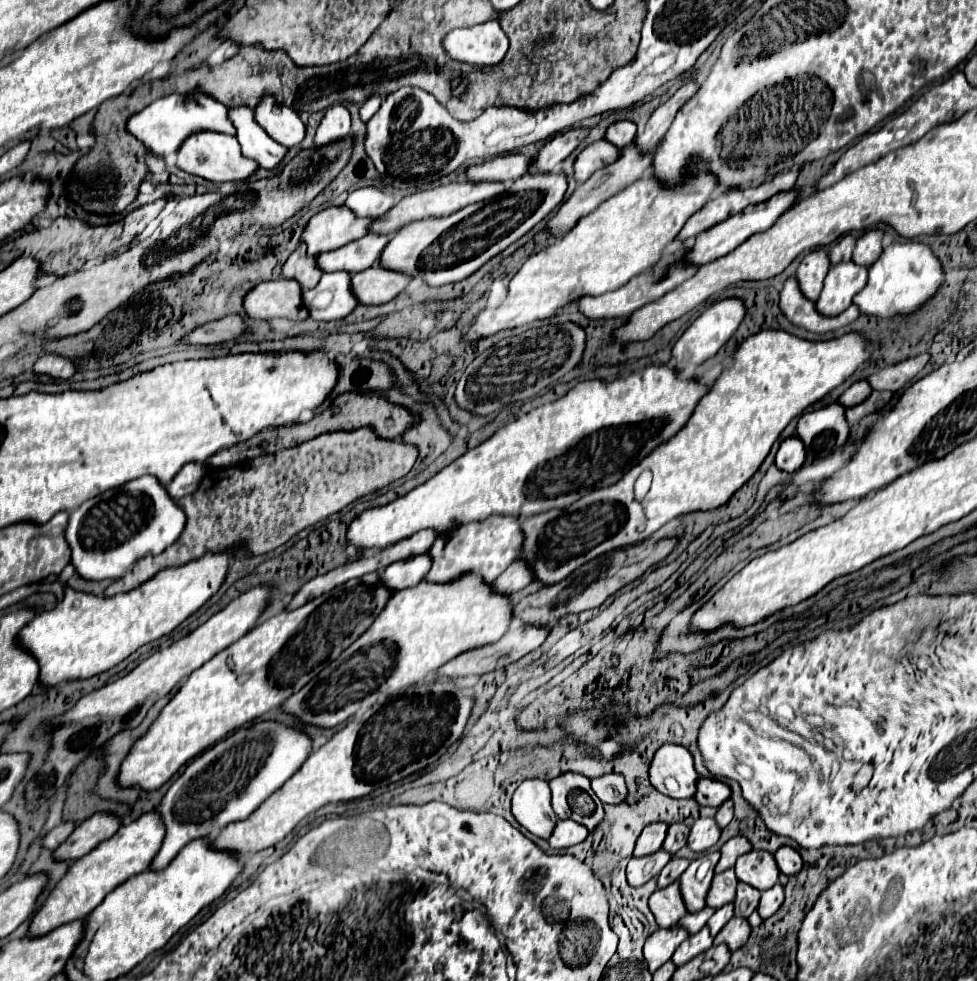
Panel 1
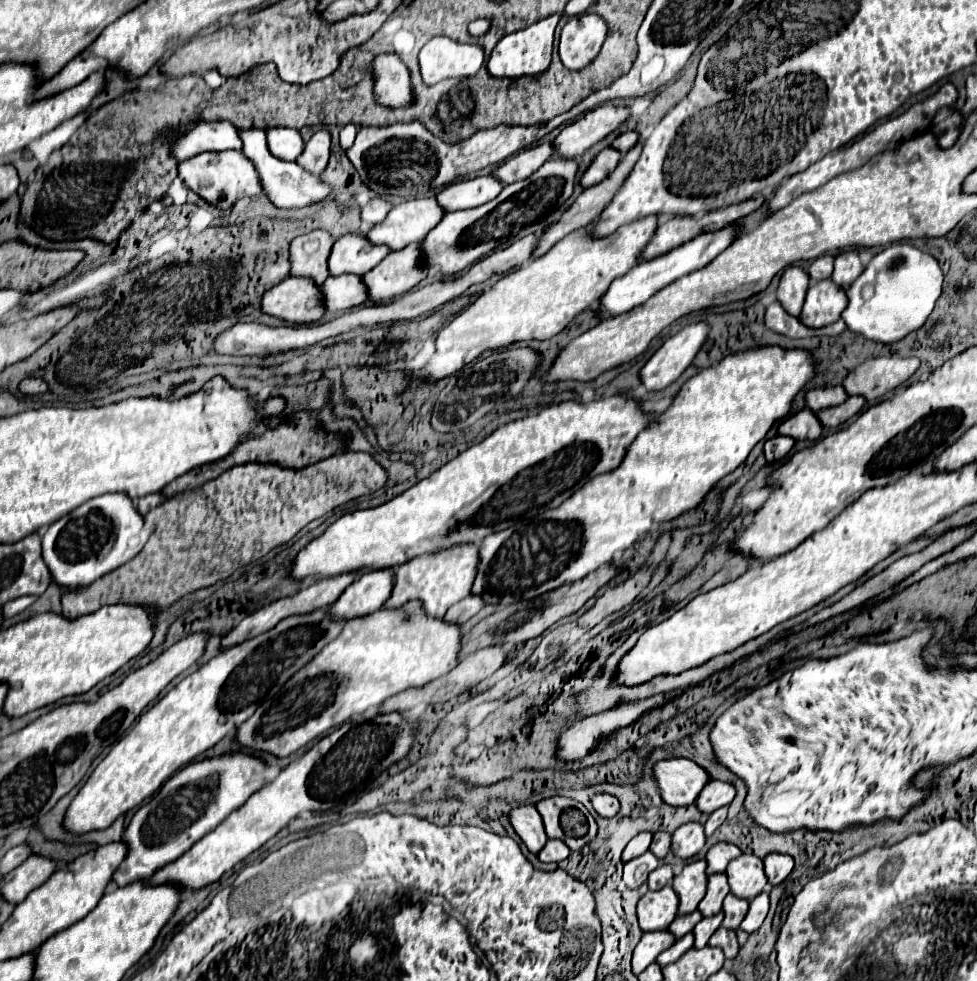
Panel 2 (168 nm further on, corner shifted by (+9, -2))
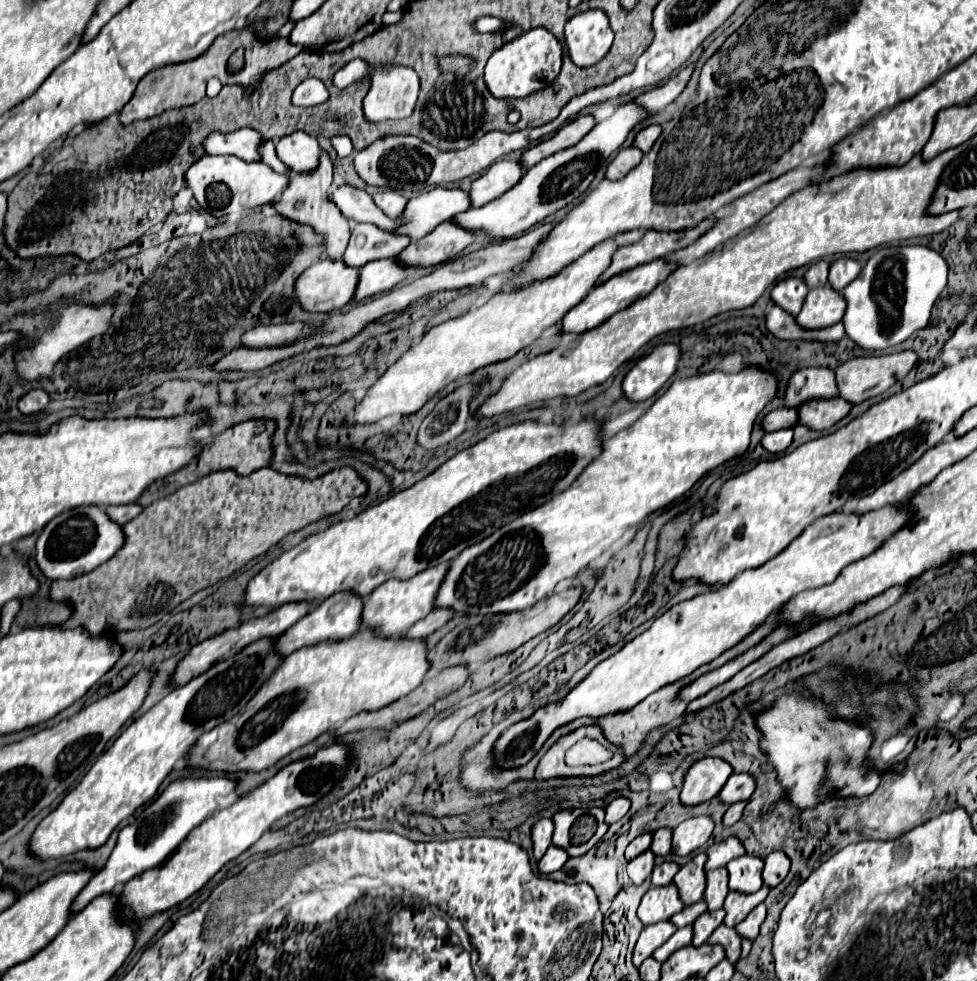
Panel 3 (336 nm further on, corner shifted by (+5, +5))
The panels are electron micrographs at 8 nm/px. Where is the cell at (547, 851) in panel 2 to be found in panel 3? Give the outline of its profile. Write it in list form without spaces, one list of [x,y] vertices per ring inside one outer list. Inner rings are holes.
[[[552,845],[552,847],[544,853],[544,857],[540,859],[540,863],[538,863],[538,871],[544,873],[544,875],[554,873],[554,871],[562,869],[566,861],[568,861],[568,853],[566,853],[564,849],[558,849],[558,847]]]

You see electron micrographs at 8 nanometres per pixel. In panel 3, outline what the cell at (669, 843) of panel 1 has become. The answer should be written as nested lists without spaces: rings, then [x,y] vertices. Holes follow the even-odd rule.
[[[658,829],[652,841],[652,853],[666,857],[672,851],[672,829]]]

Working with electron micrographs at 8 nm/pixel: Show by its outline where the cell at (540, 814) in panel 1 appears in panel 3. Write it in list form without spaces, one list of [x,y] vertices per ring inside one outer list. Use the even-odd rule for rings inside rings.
[[[540,819],[534,829],[532,829],[532,841],[534,841],[534,857],[536,861],[542,859],[546,849],[552,843],[552,833],[554,833],[554,823],[550,819]]]

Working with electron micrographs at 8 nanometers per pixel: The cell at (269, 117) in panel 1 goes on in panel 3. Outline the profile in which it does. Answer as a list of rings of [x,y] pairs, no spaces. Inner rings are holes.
[[[296,131],[288,137],[282,137],[276,143],[276,153],[284,165],[294,173],[312,173],[320,159],[320,145],[316,137],[310,137],[302,131]]]

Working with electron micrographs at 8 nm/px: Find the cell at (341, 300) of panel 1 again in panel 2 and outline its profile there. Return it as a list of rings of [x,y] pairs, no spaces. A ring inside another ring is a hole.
[[[354,274],[328,276],[328,280],[320,286],[320,292],[326,312],[350,310],[368,300],[368,292],[362,278]]]

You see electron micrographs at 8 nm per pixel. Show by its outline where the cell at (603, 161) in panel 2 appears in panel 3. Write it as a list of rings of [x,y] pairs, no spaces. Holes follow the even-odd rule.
[[[628,147],[628,149],[620,149],[618,155],[614,157],[614,161],[608,165],[606,169],[606,177],[616,181],[622,179],[628,171],[632,171],[640,161],[642,161],[642,151],[636,147]]]

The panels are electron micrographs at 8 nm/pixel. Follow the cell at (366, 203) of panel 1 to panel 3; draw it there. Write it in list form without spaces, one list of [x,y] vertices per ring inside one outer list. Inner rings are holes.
[[[382,191],[374,195],[374,203],[388,215],[388,217],[400,217],[404,211],[404,205],[408,203],[406,197],[402,197],[398,191]]]

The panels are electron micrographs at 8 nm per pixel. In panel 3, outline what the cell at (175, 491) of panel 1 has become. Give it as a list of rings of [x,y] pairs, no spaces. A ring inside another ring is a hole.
[[[126,503],[126,505],[112,505],[106,511],[108,511],[108,517],[112,517],[112,521],[116,521],[116,525],[126,525],[142,511],[142,507],[136,503]]]

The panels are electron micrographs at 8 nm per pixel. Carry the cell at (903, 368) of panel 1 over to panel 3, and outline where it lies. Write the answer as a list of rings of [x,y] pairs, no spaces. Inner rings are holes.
[[[900,351],[900,353],[890,353],[890,355],[880,355],[880,357],[854,357],[846,363],[842,363],[836,369],[836,383],[840,397],[850,401],[850,403],[862,403],[870,397],[876,397],[884,391],[888,391],[896,381],[908,375],[908,371],[914,367],[918,355],[914,351]]]

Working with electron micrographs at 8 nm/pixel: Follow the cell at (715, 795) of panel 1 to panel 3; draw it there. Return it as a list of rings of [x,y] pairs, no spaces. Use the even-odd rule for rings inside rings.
[[[740,773],[740,775],[732,775],[728,779],[728,783],[724,785],[724,789],[720,791],[720,799],[728,805],[736,803],[736,801],[748,801],[748,797],[752,797],[756,789],[756,781],[752,775],[746,775],[746,773]]]

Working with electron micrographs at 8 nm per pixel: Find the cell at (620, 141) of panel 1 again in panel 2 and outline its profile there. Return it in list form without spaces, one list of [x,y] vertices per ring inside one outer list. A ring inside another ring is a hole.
[[[624,132],[624,134],[620,134],[614,142],[612,142],[612,148],[616,148],[616,150],[620,150],[620,152],[628,152],[630,148],[632,148],[632,144],[636,144],[638,142],[638,134],[636,132]]]

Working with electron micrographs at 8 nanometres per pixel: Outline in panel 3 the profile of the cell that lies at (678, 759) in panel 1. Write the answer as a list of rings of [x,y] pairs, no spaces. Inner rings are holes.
[[[706,757],[690,767],[684,779],[680,801],[684,805],[700,805],[720,795],[720,789],[726,785],[728,777],[734,773],[732,765],[724,759]]]

